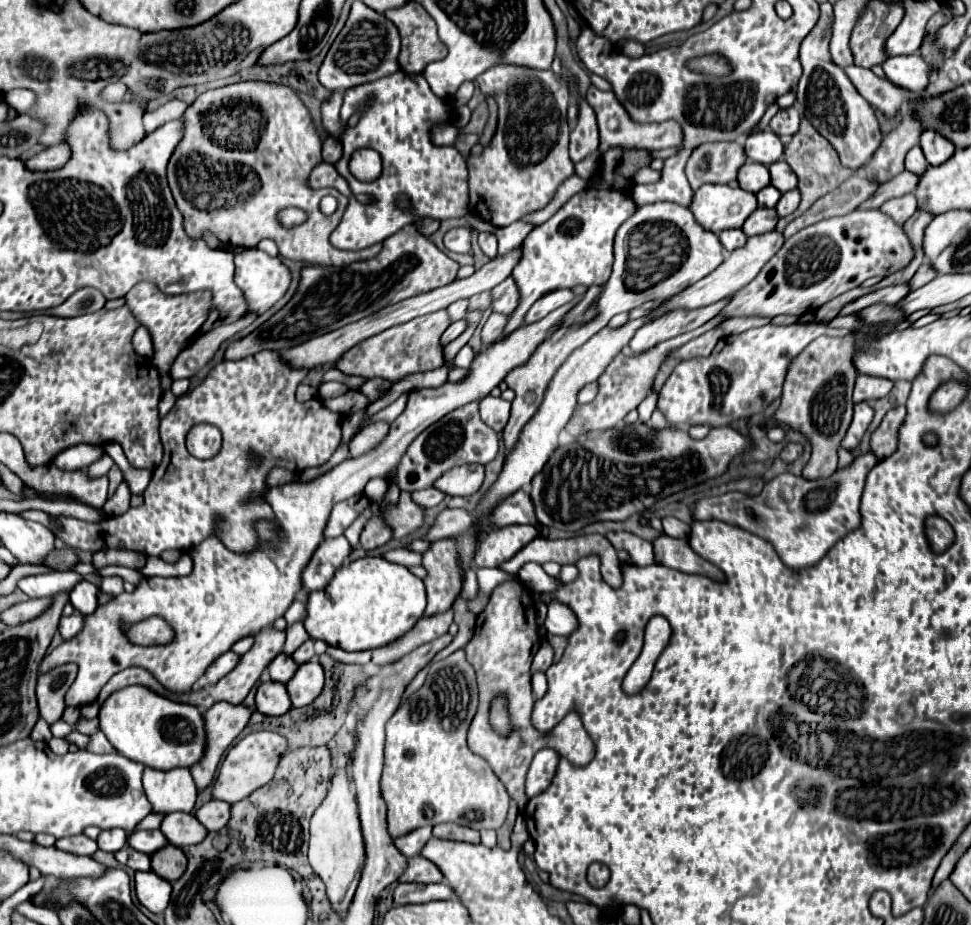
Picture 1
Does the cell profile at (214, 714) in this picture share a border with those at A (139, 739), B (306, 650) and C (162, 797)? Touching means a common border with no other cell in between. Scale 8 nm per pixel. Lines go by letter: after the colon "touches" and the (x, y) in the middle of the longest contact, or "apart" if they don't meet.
A: touches (204, 741)
B: apart
C: touches (193, 779)

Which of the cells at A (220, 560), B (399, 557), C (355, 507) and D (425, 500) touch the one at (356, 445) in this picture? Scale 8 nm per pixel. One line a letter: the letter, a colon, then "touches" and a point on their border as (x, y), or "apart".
A: touches (373, 446)
B: apart
C: apart
D: apart

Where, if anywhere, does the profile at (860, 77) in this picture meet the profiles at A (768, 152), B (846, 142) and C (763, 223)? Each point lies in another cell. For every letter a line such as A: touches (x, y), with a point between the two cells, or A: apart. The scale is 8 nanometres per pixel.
A: apart
B: touches (858, 91)
C: apart

